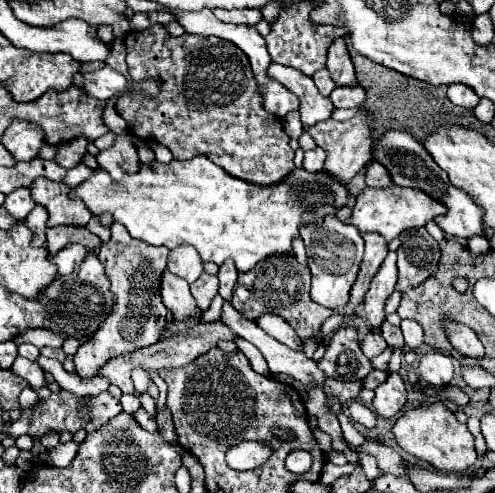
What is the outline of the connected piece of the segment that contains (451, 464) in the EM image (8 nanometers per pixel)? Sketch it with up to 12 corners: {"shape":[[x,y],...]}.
{"shape":[[443,403],[405,411],[401,449],[437,471],[467,471],[473,435]]}

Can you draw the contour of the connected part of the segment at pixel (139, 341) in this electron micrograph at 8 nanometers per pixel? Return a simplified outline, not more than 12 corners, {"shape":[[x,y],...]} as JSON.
{"shape":[[123,225],[99,259],[115,309],[75,353],[95,377],[111,357],[159,341],[167,247],[131,239]]}

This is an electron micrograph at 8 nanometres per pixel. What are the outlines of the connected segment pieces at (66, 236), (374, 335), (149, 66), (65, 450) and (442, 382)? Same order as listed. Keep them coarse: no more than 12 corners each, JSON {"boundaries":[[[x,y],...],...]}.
{"boundaries":[[[85,227],[47,229],[51,255],[79,243],[89,251],[101,247],[101,239]],[[369,331],[361,339],[361,351],[369,359],[383,353],[381,331]],[[163,25],[123,43],[135,137],[253,185],[295,169],[247,55]],[[73,441],[49,451],[47,465],[67,467],[77,455]],[[441,351],[425,353],[419,375],[441,389],[453,379],[453,361]]]}

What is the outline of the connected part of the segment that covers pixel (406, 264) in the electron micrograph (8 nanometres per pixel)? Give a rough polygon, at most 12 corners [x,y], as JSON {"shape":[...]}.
{"shape":[[425,229],[399,235],[397,291],[437,271],[439,243]]}

